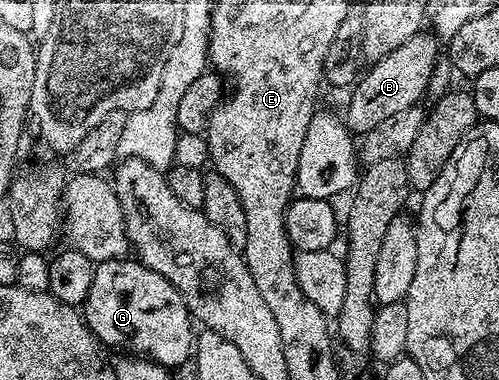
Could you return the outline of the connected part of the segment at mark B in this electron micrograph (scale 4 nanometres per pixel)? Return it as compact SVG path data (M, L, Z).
M421 33L410 37L410 41L398 45L398 49L386 53L382 61L371 64L363 72L362 78L351 88L352 96L348 99L346 126L349 131L366 133L382 125L386 117L394 117L394 113L402 113L402 109L417 106L421 102L420 98L422 100L425 98L436 68L436 60L442 55L441 44L439 47L436 42L438 42L437 36L432 33Z

